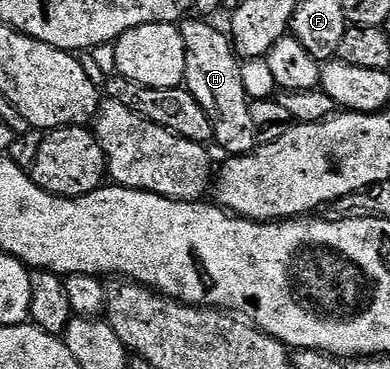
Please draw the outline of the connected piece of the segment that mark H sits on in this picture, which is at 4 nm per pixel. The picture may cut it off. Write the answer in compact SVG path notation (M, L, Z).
M186 18L181 21L186 46L186 78L184 87L193 94L214 123L213 139L224 146L231 156L251 152L259 143L259 132L253 124L250 97L242 81L242 64L231 37L213 28L206 18Z

